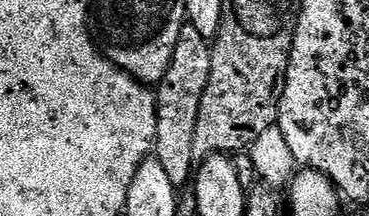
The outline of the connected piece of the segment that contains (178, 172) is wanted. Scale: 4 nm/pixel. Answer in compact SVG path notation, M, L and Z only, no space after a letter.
M182 25L171 64L155 90L157 99L157 140L155 160L163 164L163 172L176 188L181 188L192 179L195 173L193 145L195 144L195 120L199 120L199 104L211 76L210 39L204 38L194 26Z

